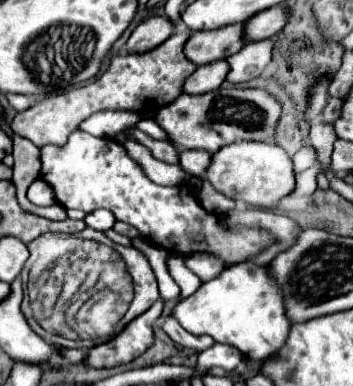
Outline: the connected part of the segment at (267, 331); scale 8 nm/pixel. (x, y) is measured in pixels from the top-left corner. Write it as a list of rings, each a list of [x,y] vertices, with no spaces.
[[[253,263],[227,267],[215,279],[205,281],[197,293],[181,299],[173,307],[173,317],[193,335],[205,333],[219,343],[229,343],[251,361],[263,361],[283,347],[291,327],[289,319],[285,317],[279,285],[265,267],[257,267]]]

